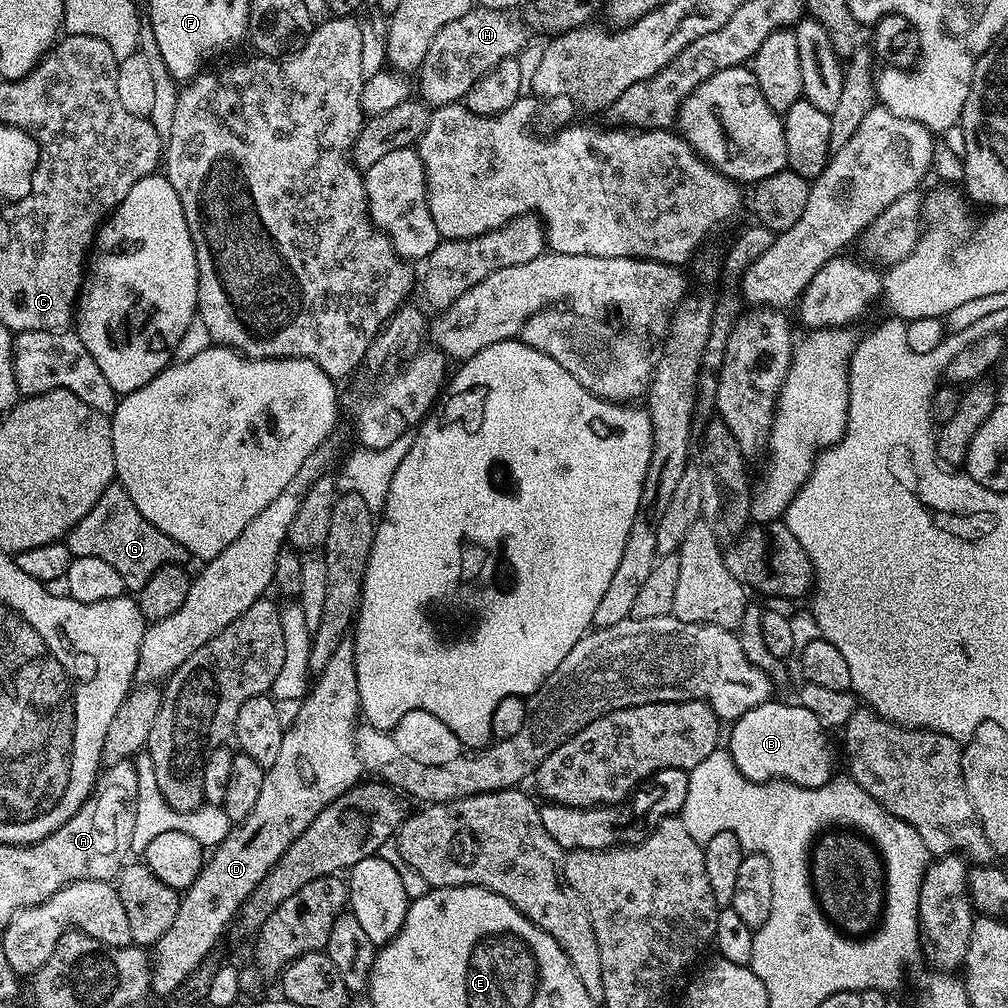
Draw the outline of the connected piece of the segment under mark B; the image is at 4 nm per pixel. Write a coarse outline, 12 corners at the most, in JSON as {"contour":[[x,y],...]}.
{"contour":[[769,700],[731,723],[727,749],[754,783],[829,782],[826,730]]}

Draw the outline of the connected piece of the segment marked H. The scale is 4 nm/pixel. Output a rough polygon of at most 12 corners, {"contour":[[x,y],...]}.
{"contour":[[473,6],[442,26],[418,69],[428,106],[463,101],[516,58],[530,29]]}

